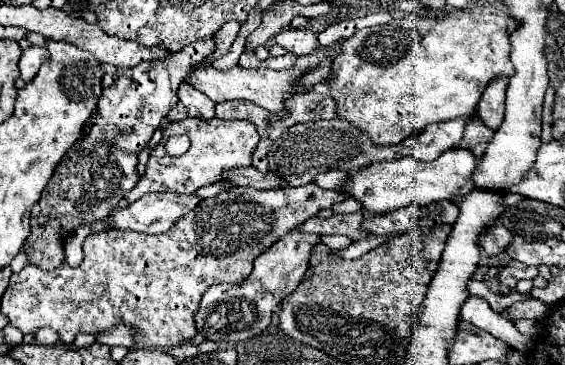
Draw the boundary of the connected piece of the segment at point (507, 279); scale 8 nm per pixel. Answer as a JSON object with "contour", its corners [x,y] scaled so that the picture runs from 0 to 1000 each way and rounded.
{"contour":[[[910,715],[892,732],[885,742],[885,775],[899,781],[903,792],[913,786],[913,775],[920,767],[945,764],[954,753],[952,734],[945,729],[927,729],[927,723],[919,715]]]}

